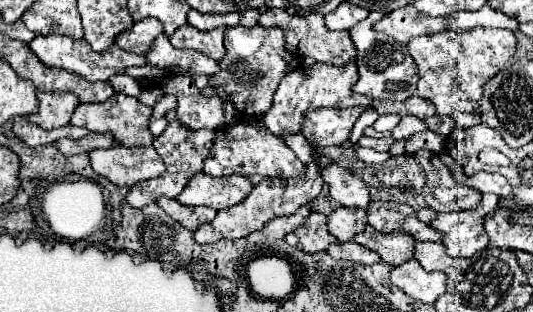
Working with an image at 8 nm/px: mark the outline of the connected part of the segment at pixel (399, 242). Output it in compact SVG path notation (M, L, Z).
M371 225L353 241L375 251L389 265L403 265L405 261L413 259L415 251L415 239L409 233L381 233Z

